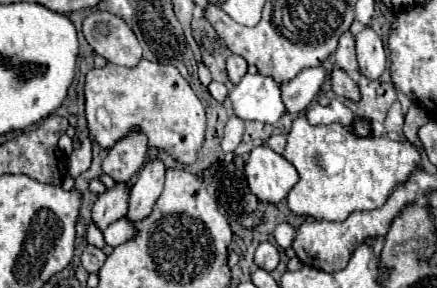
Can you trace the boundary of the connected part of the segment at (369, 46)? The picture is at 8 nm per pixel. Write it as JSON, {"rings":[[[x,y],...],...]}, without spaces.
{"rings":[[[364,26],[356,34],[356,54],[360,64],[360,74],[366,78],[380,78],[386,68],[386,48],[382,38],[374,32],[372,26]]]}

